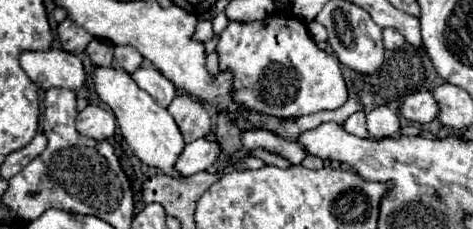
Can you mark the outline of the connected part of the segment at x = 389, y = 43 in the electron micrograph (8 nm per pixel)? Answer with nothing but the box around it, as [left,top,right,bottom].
[383,28,405,50]

